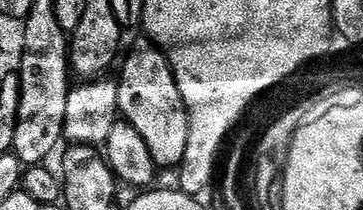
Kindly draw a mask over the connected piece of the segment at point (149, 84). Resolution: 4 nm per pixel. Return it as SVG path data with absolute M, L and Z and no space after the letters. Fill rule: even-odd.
M144 43L140 49L135 49L128 55L123 69L127 73L132 73L139 81L131 82L131 77L127 73L118 74L120 114L122 114L130 125L137 127L137 131L140 135L147 138L147 144L152 147L158 146L159 137L167 137L163 141L163 145L167 149L158 150L158 164L160 166L178 166L181 161L180 142L185 137L185 121L180 116L181 109L177 104L176 98L172 96L176 92L176 87L175 74L171 71L171 64L168 63L166 57L158 49ZM134 93L140 93L143 97L155 97L155 101L131 101L131 96ZM170 93L172 98L167 97ZM178 113L180 118L175 117ZM175 141L179 142L177 143Z

